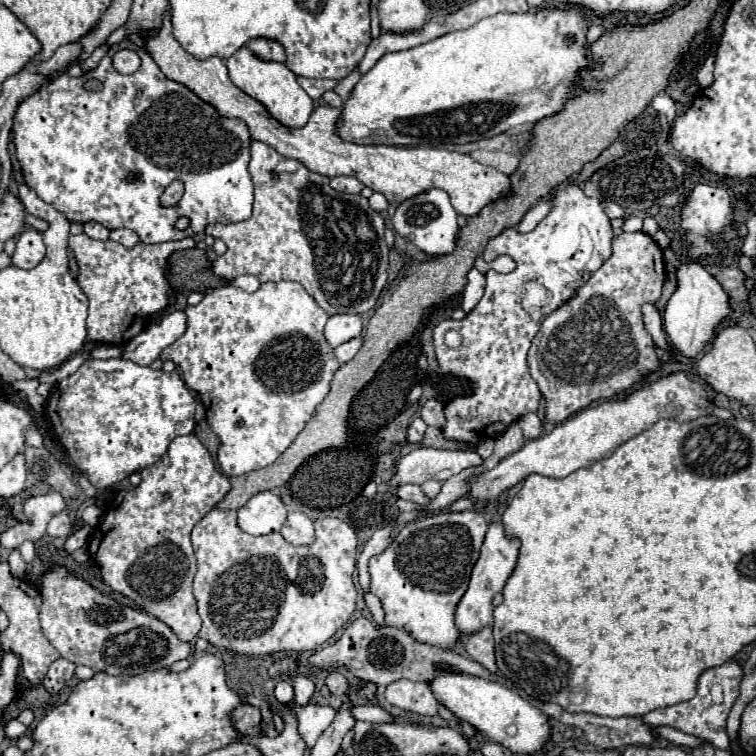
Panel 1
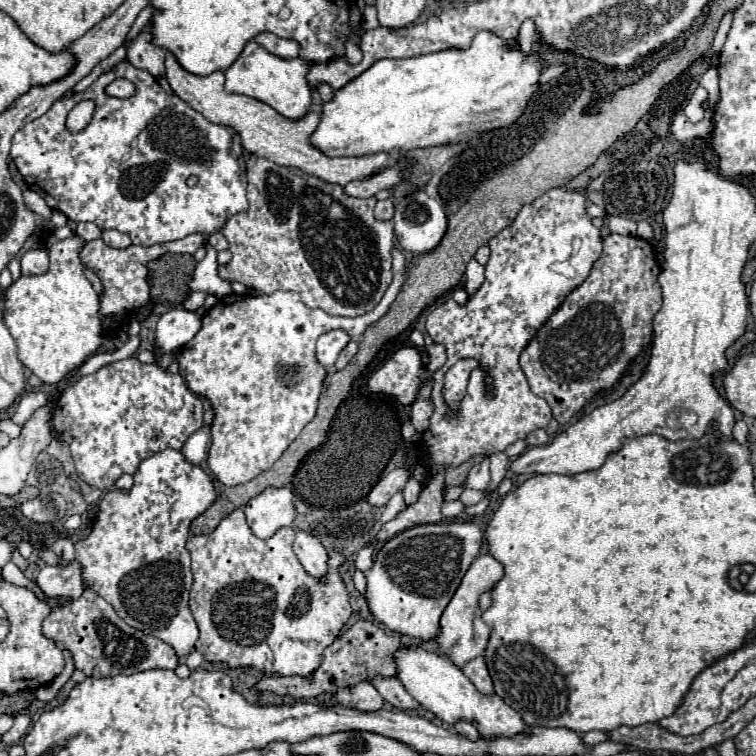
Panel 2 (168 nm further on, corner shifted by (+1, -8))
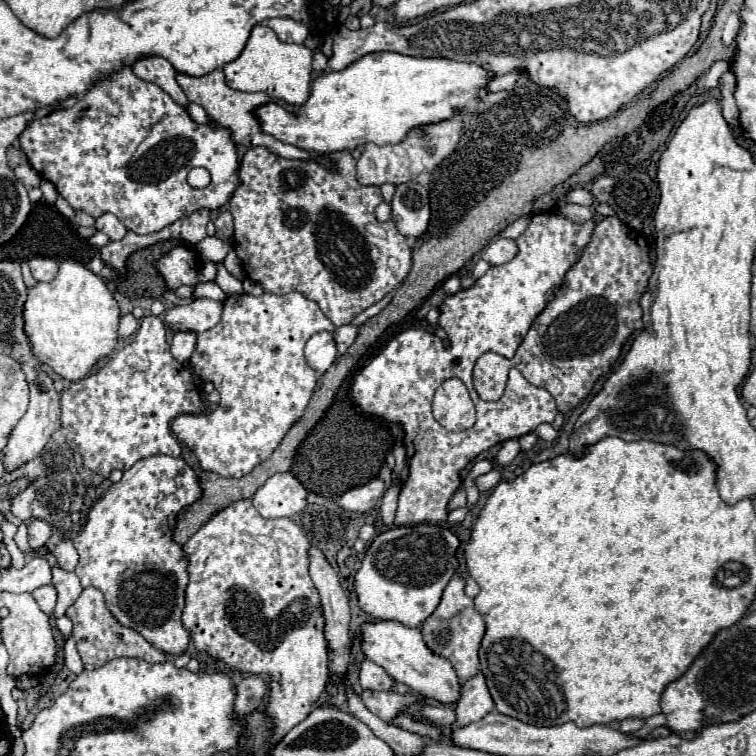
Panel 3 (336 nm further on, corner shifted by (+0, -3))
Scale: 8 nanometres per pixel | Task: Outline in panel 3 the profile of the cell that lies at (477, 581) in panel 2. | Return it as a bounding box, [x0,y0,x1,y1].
[421,575,485,685]

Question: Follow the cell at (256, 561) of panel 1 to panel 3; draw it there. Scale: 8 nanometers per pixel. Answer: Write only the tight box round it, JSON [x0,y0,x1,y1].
[183,499,327,749]

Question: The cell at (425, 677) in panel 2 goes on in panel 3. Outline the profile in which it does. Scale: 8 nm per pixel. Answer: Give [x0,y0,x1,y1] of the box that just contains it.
[361,619,461,703]

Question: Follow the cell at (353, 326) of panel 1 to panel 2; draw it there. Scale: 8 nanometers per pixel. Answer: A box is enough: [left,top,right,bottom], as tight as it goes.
[316,330,350,368]

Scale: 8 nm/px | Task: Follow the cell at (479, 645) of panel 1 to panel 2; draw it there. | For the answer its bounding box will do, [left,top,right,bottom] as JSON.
[462,656,494,694]

